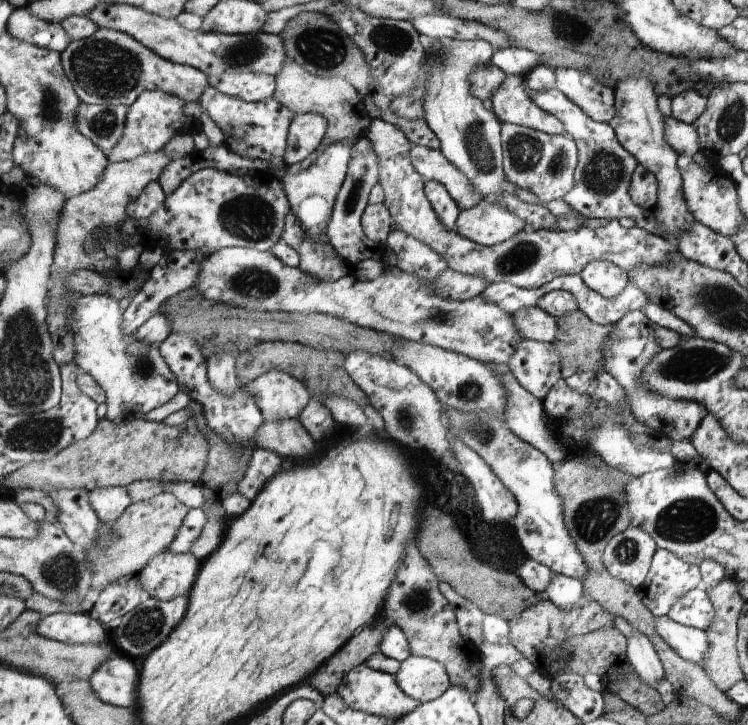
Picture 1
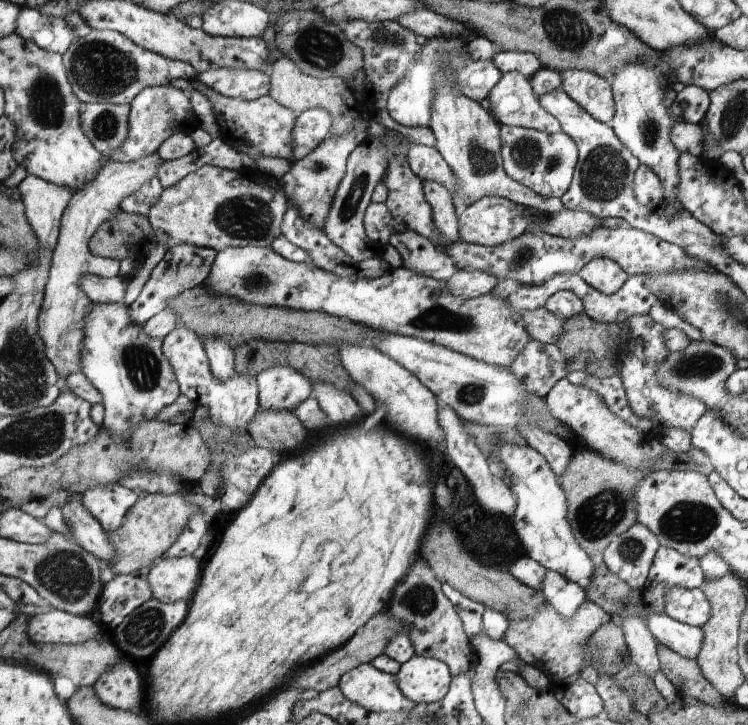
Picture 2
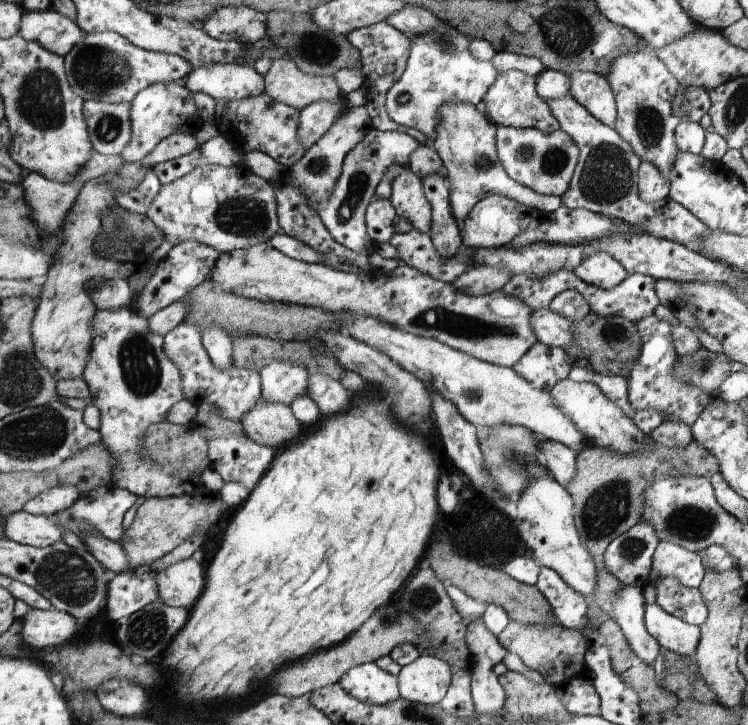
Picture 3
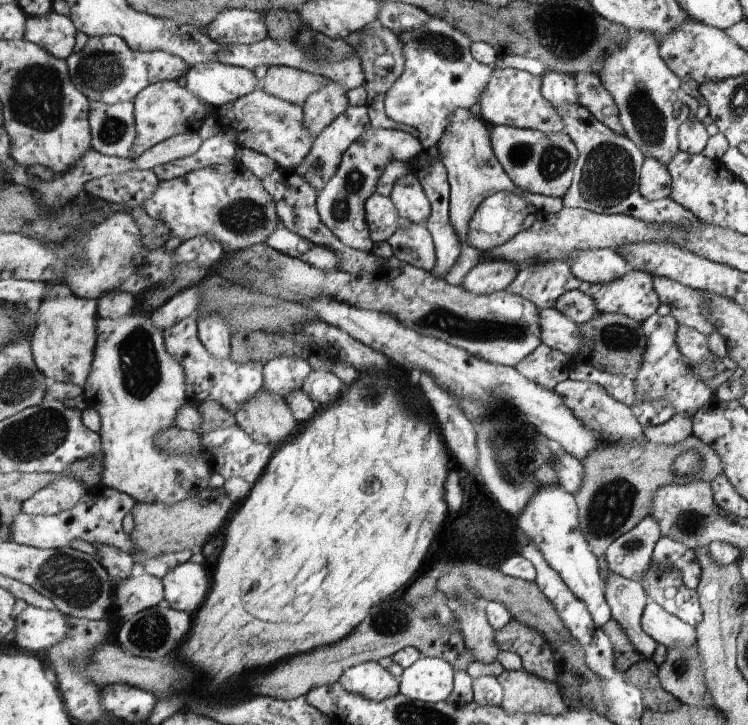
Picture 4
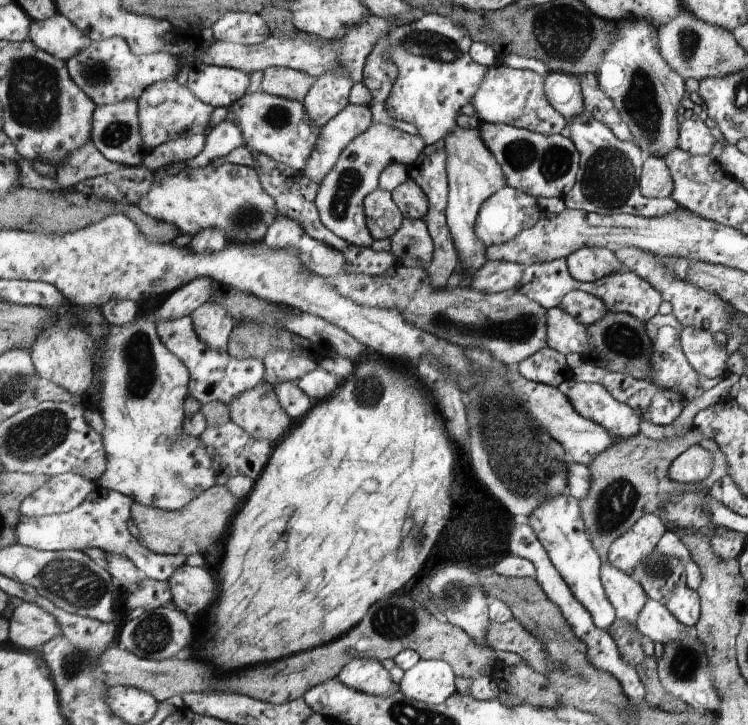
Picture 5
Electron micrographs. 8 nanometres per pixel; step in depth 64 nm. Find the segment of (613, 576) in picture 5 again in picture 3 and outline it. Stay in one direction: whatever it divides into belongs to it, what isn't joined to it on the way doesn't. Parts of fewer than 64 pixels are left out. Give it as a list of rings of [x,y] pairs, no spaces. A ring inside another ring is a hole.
[[[624,585],[622,590],[613,596],[613,600],[614,608],[611,616],[621,625],[638,660],[648,665],[655,664],[662,646],[647,630],[645,587]]]

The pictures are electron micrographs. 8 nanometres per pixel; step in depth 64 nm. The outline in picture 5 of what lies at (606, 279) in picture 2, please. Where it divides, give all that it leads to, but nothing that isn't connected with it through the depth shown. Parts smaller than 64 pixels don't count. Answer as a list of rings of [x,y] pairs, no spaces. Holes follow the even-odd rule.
[[[583,247],[567,258],[567,269],[577,280],[592,283],[629,270],[615,251],[605,247]]]

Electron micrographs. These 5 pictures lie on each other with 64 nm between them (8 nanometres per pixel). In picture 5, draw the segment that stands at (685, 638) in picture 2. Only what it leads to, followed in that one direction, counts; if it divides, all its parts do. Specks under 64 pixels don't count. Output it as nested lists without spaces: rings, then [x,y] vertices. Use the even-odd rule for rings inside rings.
[[[651,598],[640,612],[637,627],[645,638],[663,645],[677,640],[689,628],[667,608],[667,605]]]

